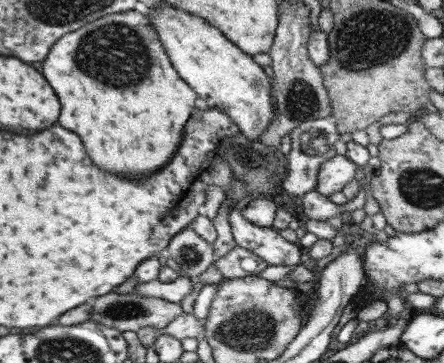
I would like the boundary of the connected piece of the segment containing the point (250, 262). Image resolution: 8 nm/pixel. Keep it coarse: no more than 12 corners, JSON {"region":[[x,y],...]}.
{"region":[[238,245],[213,264],[222,277],[254,276],[268,267]]}

